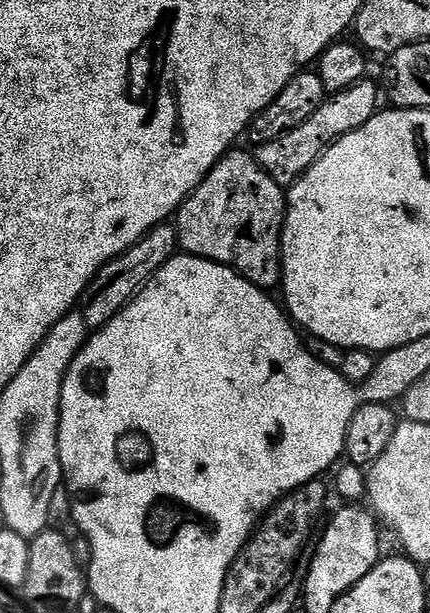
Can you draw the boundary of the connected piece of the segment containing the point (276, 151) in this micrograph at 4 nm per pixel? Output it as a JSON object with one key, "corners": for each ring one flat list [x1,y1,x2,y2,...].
{"corners":[[365,77,360,83,354,83,349,89,328,94,327,100,309,117,309,121,301,121,297,129,289,129,281,137,268,143,258,144,254,157,265,173,273,177,280,187,287,189,296,183,307,170,318,161,341,137,353,133,353,129,361,129,365,121,369,121,380,110,379,87,370,83,370,78]]}

